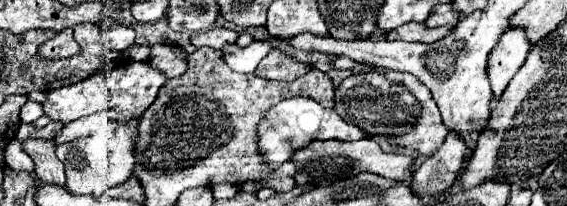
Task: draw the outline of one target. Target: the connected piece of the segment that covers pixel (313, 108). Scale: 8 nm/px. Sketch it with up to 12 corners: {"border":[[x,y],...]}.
{"border":[[314,99],[280,101],[260,121],[260,151],[278,169],[314,139],[364,133]]}

